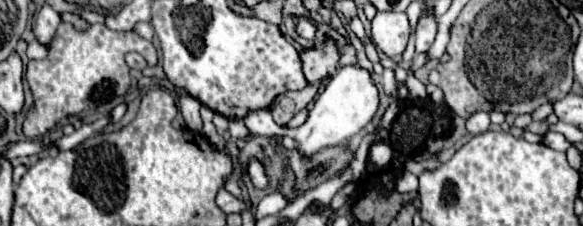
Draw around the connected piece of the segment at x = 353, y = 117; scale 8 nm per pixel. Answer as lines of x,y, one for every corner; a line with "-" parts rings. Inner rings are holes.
344,65
336,71
336,75
328,81
328,85
320,91
308,119
298,129
286,129
286,135
298,141
298,151
304,157
314,155
322,147
338,145
356,135
362,127
366,127
378,111
378,89
372,81
370,71
360,65

